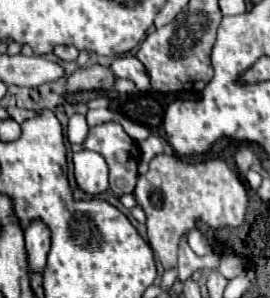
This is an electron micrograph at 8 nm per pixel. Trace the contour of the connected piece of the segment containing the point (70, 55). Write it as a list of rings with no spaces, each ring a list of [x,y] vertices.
[[[56,46],[56,48],[54,48],[54,54],[56,54],[60,60],[64,60],[64,62],[72,62],[72,60],[78,58],[78,50],[76,50],[74,46]]]

